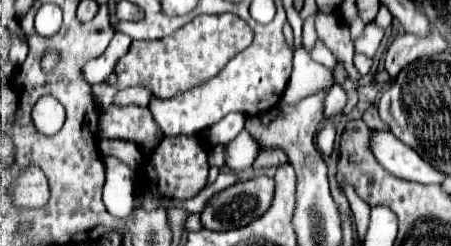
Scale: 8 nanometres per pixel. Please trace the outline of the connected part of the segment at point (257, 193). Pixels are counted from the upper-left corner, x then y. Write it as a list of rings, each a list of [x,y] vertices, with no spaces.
[[[255,176],[251,180],[239,182],[237,186],[225,188],[223,192],[215,194],[207,206],[201,212],[201,224],[209,230],[233,230],[233,228],[241,228],[247,226],[249,222],[253,222],[255,218],[259,218],[259,214],[263,214],[267,210],[267,206],[271,204],[273,198],[273,178],[269,176]]]

